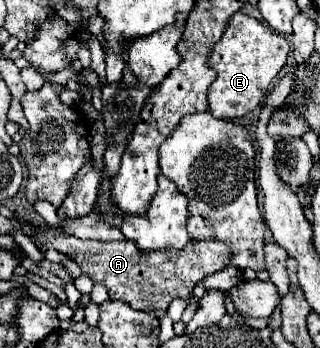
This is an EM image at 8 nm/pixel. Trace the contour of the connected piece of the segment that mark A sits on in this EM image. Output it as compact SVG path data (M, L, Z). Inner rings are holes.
M33 226L31 240L41 244L43 248L55 248L71 256L83 268L83 274L91 276L93 282L101 282L107 286L111 300L123 300L131 308L149 312L157 318L161 318L167 312L173 298L185 298L201 278L227 266L227 246L219 244L217 240L189 242L187 248L183 248L183 252L153 252L147 256L141 256L135 244L131 244L129 240L81 240L57 228L41 230L39 226Z

